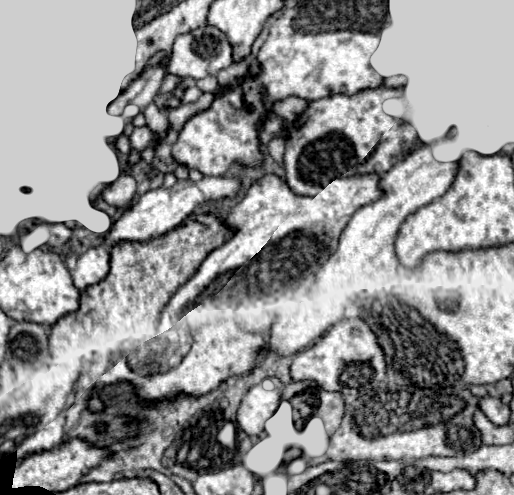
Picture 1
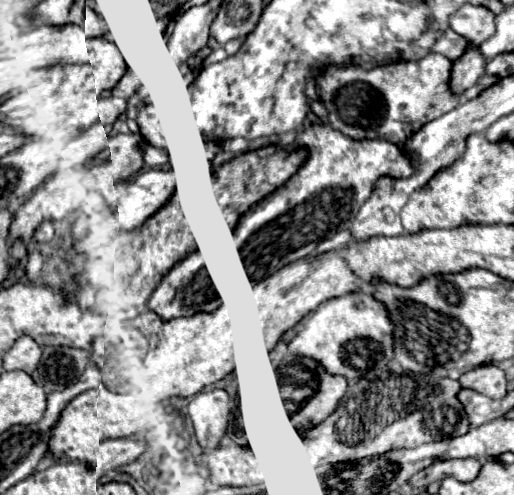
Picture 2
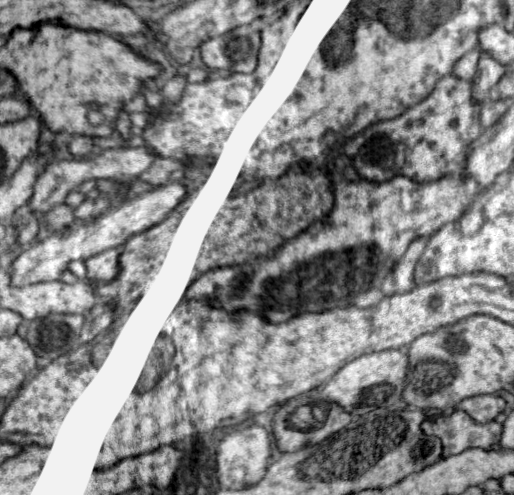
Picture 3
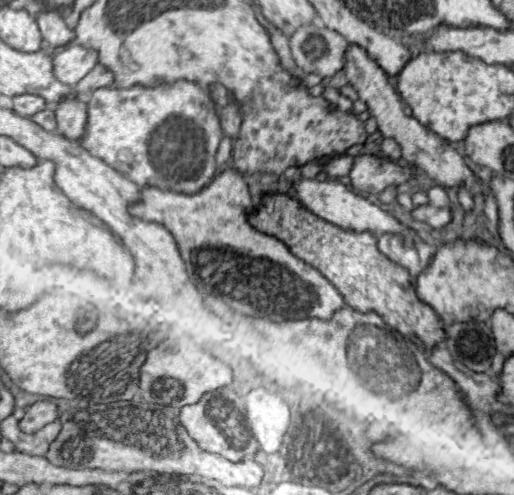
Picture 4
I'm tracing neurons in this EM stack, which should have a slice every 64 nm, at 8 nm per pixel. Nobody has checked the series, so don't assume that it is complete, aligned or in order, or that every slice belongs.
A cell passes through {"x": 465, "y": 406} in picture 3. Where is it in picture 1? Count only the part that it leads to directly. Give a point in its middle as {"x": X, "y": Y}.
{"x": 499, "y": 413}

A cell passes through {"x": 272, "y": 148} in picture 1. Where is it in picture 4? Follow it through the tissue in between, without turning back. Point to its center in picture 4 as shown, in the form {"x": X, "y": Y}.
{"x": 224, "y": 151}

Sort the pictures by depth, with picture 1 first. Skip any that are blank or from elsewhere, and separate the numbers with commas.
1, 4, 2, 3

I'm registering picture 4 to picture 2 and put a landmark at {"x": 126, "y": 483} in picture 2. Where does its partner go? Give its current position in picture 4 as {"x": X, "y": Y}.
{"x": 379, "y": 483}

